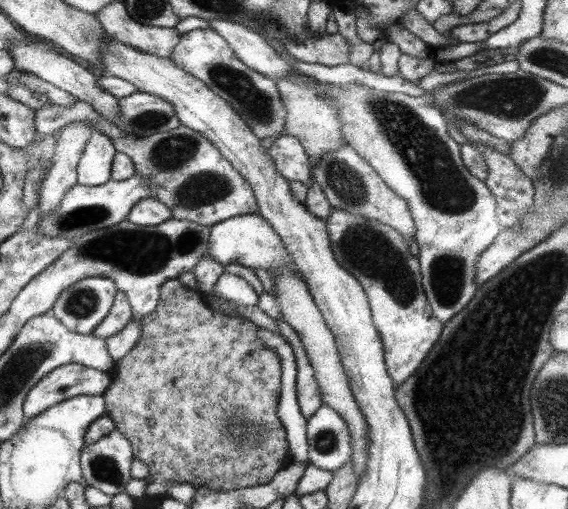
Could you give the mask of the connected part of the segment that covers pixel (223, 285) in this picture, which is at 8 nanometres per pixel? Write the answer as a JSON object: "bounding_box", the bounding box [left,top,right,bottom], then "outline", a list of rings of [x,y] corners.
{"bounding_box":[212,273,258,308],"outline":[[[221,273],[213,284],[212,291],[217,296],[221,296],[224,300],[241,308],[257,305],[258,296],[253,288],[241,277],[230,273]]]}

